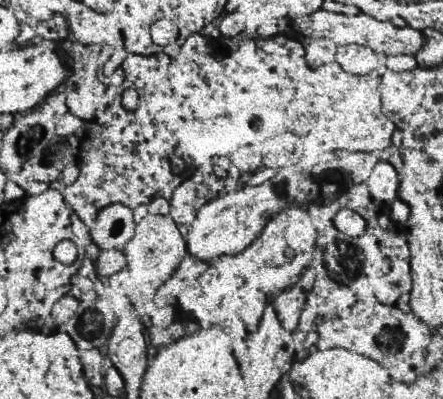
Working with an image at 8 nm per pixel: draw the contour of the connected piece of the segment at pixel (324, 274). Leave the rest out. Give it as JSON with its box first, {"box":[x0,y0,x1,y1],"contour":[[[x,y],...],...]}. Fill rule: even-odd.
{"box":[297,213,411,336],"contour":[[[384,213],[377,216],[369,216],[373,220],[367,220],[365,224],[365,234],[357,238],[341,238],[341,232],[331,224],[323,226],[325,228],[325,242],[331,242],[325,250],[327,264],[317,262],[317,254],[313,258],[313,268],[317,270],[317,280],[311,292],[307,294],[307,302],[301,310],[301,322],[297,330],[305,336],[313,328],[313,320],[317,316],[329,316],[331,312],[343,310],[347,306],[353,306],[357,300],[367,300],[375,298],[377,302],[389,302],[393,304],[403,292],[409,292],[411,288],[411,268],[409,268],[409,250],[407,250],[407,241],[405,234],[400,231],[397,234],[397,228],[389,216]],[[355,270],[353,278],[351,272]],[[365,272],[365,276],[363,276]],[[333,274],[337,280],[333,280]]]}

